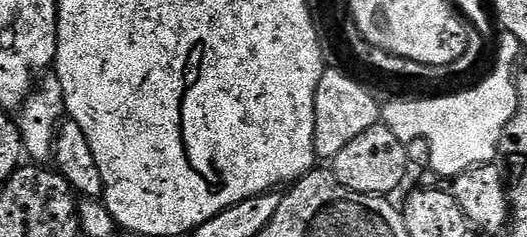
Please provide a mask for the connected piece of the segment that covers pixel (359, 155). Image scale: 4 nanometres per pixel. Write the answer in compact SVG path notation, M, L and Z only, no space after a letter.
M378 124L367 128L367 132L362 132L357 139L351 140L351 144L346 144L343 152L339 152L339 156L331 160L331 169L339 184L343 184L343 188L351 188L351 192L389 196L392 195L392 190L399 189L405 182L405 173L409 170L409 150L410 147L401 142L399 136L391 132L391 128Z

